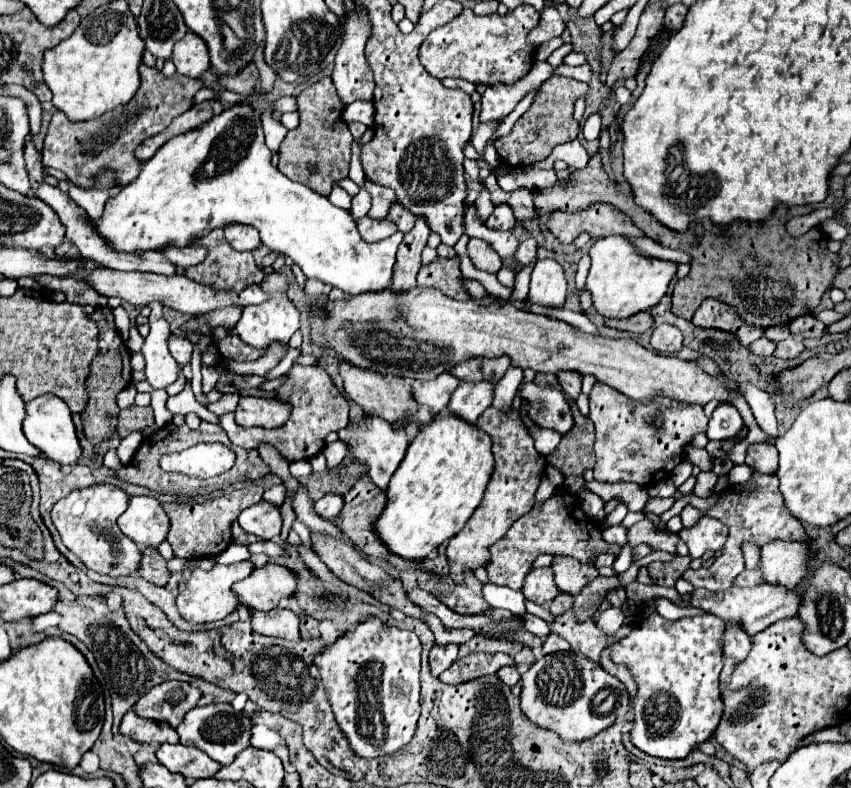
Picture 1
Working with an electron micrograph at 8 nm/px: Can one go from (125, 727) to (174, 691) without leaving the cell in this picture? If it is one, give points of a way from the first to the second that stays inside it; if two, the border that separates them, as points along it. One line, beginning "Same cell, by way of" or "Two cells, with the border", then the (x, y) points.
Two cells, with the border (133, 709), (136, 711), (136, 714), (138, 716), (143, 716), (145, 719), (150, 720), (154, 719), (158, 722), (165, 722), (175, 727)

